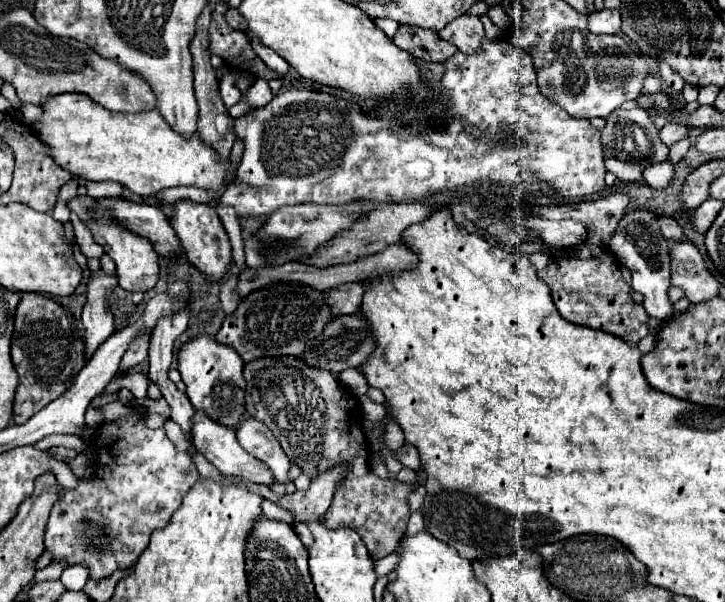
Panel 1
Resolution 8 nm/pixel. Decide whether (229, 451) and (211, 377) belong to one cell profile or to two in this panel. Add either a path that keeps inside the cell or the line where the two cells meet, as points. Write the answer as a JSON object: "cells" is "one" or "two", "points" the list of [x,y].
{"cells":"two","points":[[196,411],[205,412],[217,424],[222,424],[225,428],[235,431]]}

